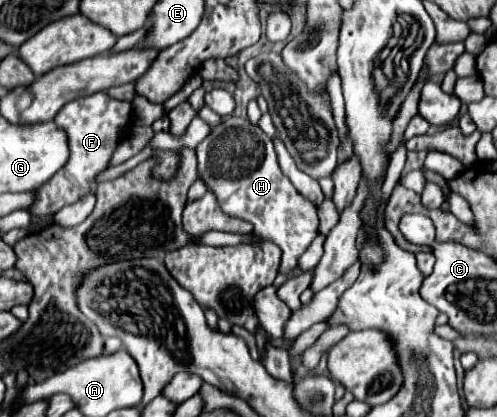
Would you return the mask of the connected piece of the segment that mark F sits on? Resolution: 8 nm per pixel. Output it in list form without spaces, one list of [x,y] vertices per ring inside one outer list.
[[[96,92],[86,98],[76,98],[62,106],[62,110],[56,114],[54,122],[68,132],[68,144],[70,144],[70,158],[66,166],[52,176],[42,188],[36,192],[36,202],[32,204],[34,216],[50,214],[54,216],[62,206],[76,202],[84,194],[92,190],[92,180],[96,174],[108,168],[108,160],[118,146],[124,128],[130,124],[132,106],[126,100],[114,100],[106,92]]]

